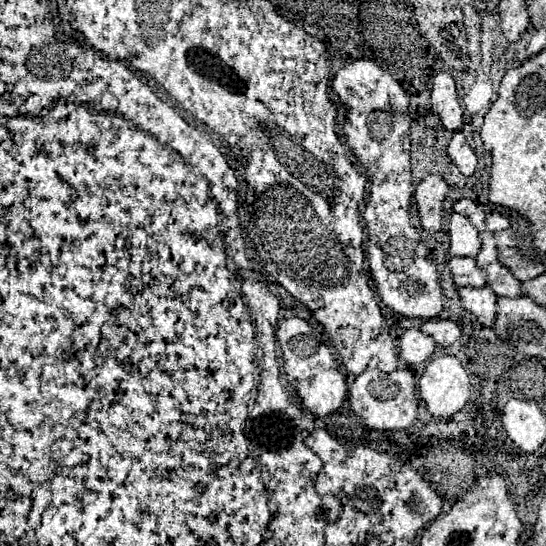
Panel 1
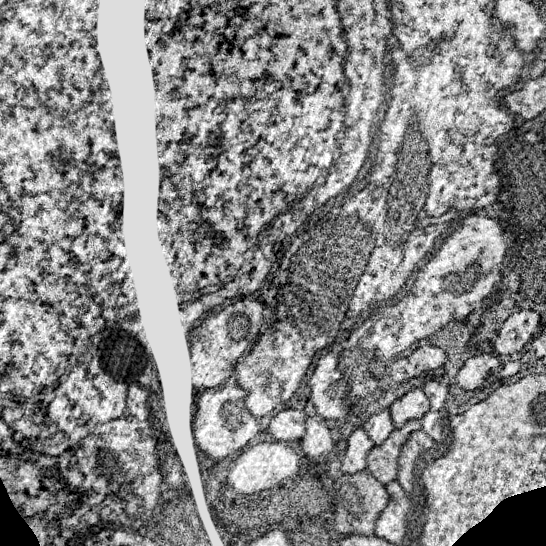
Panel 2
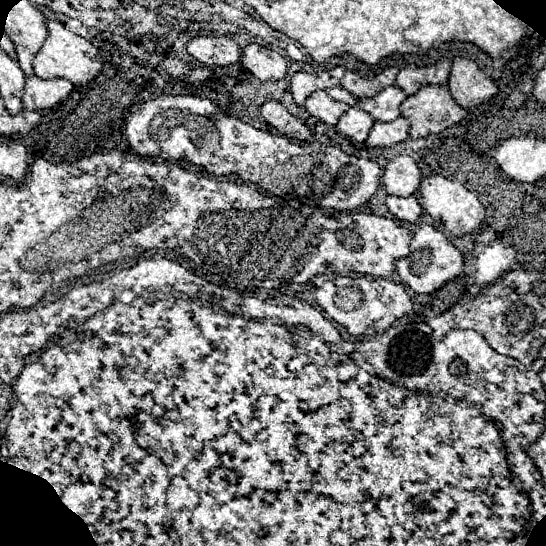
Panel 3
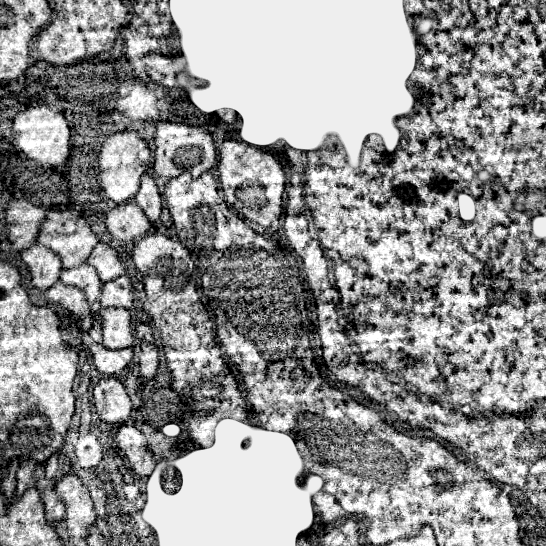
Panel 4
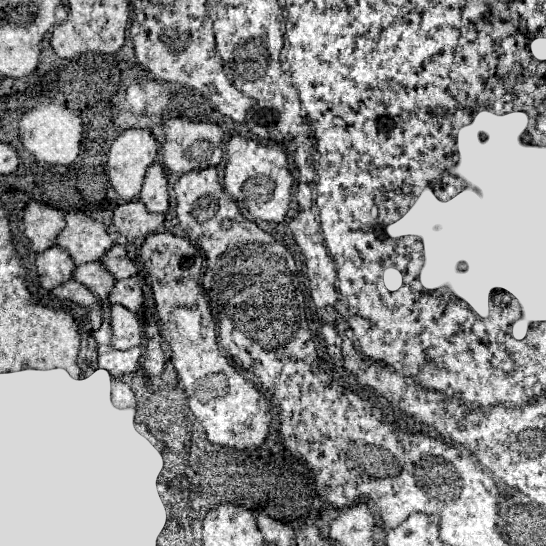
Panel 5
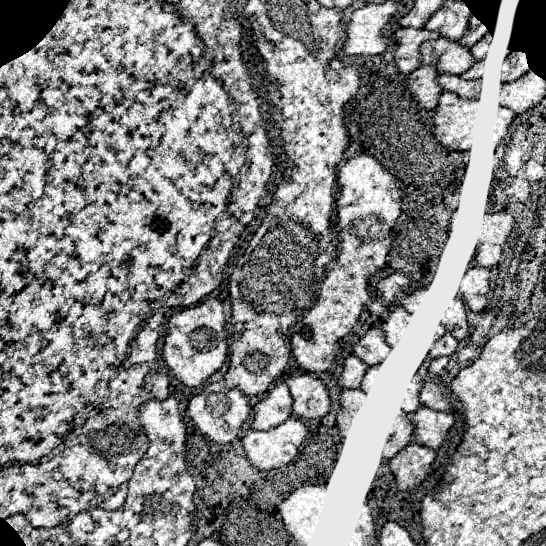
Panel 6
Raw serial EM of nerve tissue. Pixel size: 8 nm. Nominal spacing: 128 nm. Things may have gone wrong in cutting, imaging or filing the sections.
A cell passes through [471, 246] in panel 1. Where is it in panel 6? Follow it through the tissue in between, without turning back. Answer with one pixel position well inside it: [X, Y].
[400, 322]

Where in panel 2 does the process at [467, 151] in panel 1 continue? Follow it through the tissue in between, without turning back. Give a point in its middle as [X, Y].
[474, 372]

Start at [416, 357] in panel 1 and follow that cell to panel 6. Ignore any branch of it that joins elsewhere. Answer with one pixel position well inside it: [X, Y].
[268, 412]

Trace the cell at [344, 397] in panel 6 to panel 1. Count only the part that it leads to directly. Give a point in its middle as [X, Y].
[533, 329]

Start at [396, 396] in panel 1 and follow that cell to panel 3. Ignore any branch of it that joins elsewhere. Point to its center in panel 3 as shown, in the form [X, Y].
[433, 260]

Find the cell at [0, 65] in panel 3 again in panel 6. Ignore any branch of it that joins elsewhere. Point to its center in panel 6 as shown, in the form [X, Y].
[449, 56]

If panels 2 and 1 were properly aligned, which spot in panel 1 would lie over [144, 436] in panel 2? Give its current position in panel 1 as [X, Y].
[352, 459]

